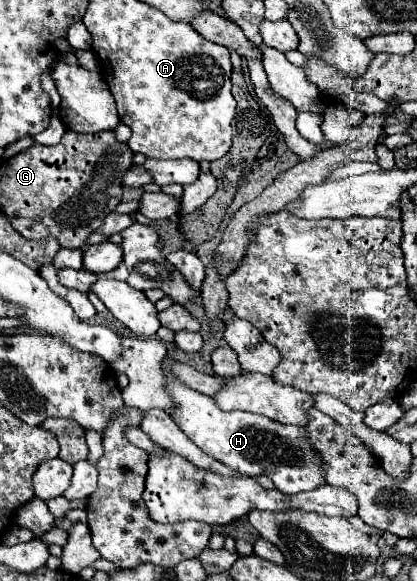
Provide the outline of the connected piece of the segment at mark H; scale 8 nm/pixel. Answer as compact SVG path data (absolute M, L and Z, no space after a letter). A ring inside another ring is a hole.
M165 367L163 375L165 391L173 401L173 407L169 411L171 419L207 455L215 457L217 461L243 475L267 475L273 479L275 487L287 495L313 491L325 485L325 469L321 463L321 455L317 453L317 449L311 447L309 433L305 427L283 425L279 421L249 411L221 411L213 397L207 397L187 387L187 383L173 373L173 367Z

